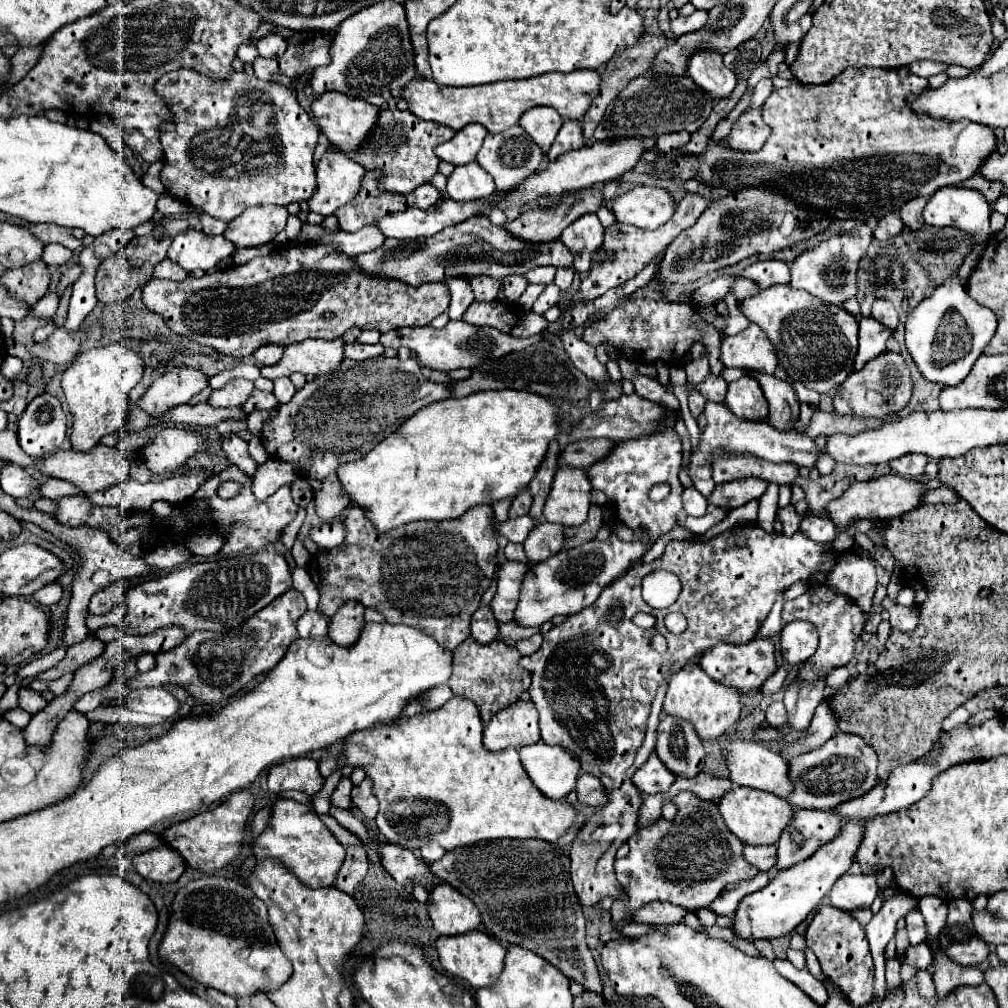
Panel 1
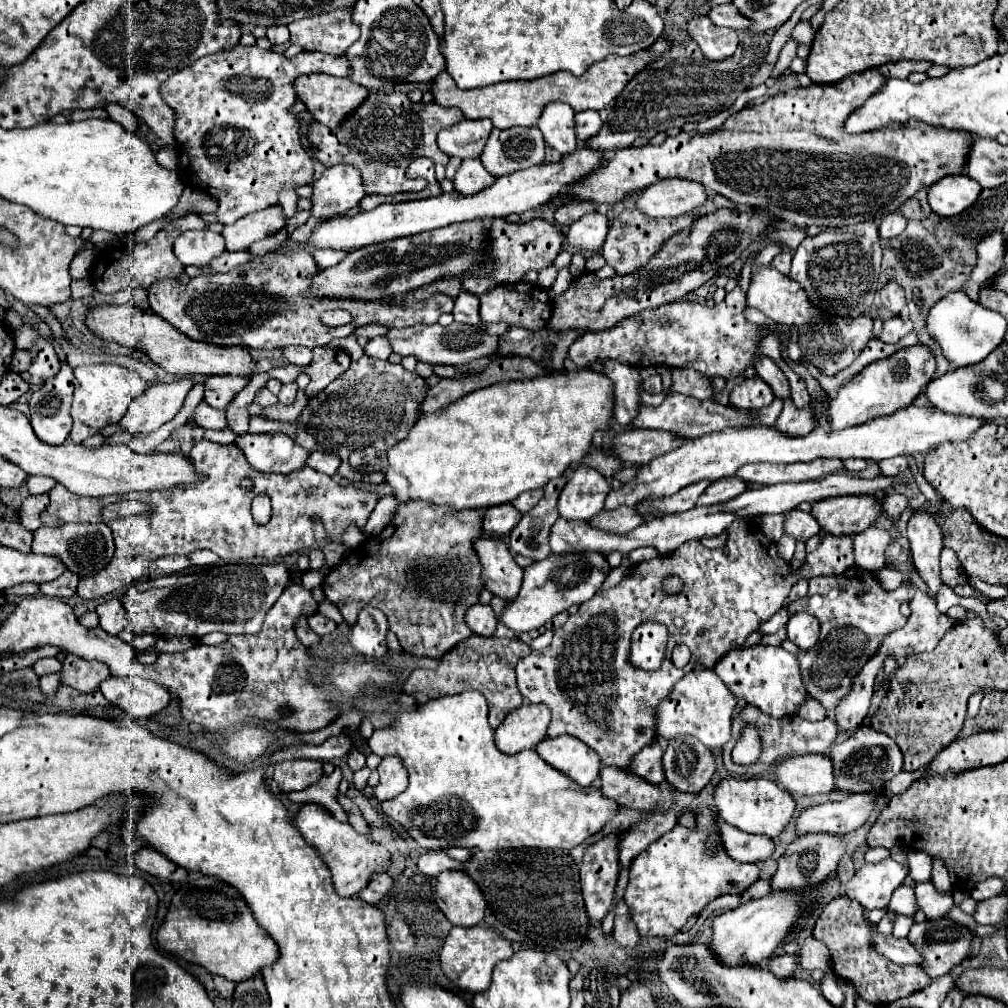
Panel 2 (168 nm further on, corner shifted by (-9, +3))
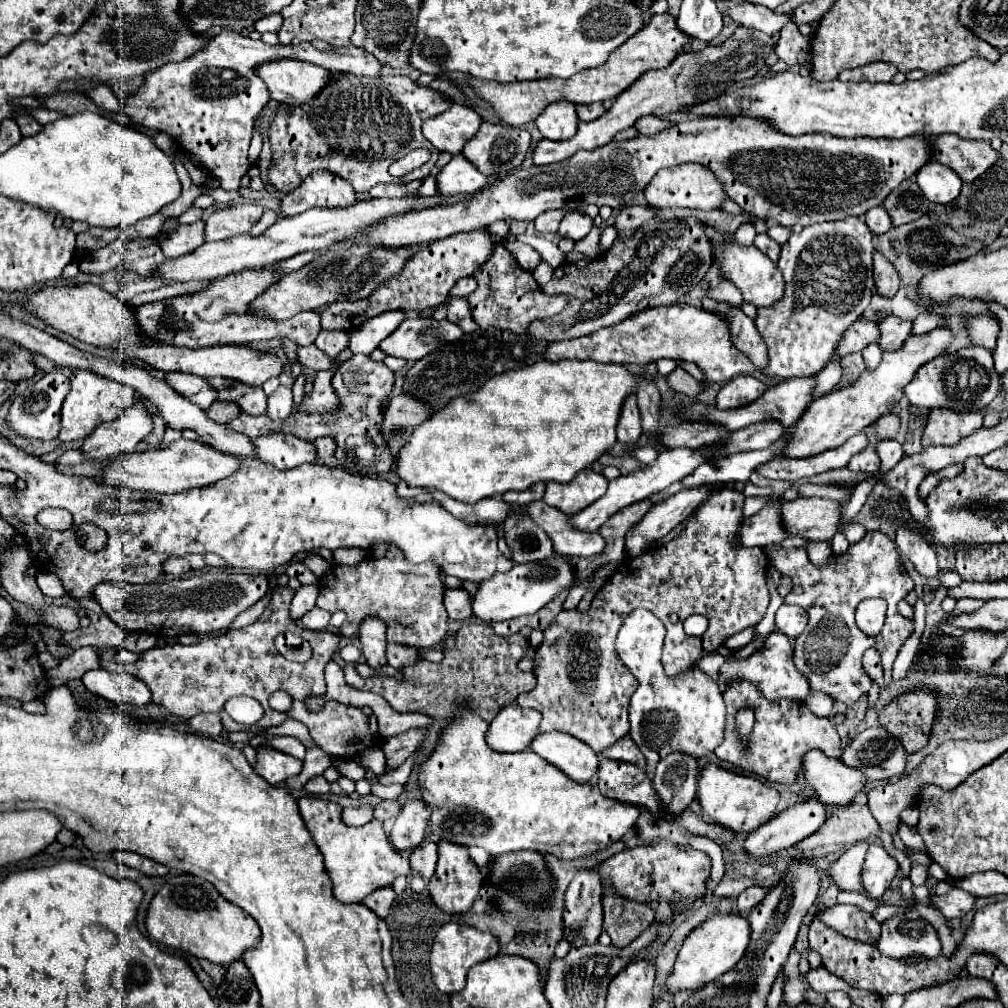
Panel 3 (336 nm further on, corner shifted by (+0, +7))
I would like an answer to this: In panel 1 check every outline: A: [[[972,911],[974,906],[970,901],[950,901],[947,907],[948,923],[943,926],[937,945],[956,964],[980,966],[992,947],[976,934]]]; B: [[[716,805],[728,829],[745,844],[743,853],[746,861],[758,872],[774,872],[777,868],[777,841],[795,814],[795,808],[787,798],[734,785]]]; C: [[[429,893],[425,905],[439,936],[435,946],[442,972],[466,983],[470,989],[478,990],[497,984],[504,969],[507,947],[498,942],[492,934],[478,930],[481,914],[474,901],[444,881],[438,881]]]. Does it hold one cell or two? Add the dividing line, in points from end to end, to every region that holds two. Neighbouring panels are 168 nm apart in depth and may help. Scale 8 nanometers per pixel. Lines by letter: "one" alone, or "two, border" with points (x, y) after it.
A: one
B: two, border (776, 844), (760, 845), (745, 845)
C: two, border (477, 930), (467, 930), (460, 934), (439, 936)

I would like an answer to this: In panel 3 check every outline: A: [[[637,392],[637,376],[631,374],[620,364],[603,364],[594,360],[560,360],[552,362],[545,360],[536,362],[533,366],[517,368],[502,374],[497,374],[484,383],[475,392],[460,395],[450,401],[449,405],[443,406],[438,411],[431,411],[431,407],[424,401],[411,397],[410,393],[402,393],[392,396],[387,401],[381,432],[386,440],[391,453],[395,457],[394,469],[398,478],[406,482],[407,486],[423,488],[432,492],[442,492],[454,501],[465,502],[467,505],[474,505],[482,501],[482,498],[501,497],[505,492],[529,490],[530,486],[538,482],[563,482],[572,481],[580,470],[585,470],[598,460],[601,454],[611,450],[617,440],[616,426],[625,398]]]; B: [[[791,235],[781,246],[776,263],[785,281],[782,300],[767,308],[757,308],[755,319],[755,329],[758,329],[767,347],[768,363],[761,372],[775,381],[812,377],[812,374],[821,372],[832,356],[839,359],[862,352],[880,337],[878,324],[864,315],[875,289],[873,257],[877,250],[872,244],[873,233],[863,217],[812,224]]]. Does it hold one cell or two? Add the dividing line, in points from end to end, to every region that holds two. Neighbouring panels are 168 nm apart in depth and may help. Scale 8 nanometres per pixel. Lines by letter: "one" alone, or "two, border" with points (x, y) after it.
A: two, border (432, 412), (410, 433), (408, 439), (397, 452), (396, 457)
B: two, border (864, 315), (858, 317), (842, 333), (834, 349), (834, 355)

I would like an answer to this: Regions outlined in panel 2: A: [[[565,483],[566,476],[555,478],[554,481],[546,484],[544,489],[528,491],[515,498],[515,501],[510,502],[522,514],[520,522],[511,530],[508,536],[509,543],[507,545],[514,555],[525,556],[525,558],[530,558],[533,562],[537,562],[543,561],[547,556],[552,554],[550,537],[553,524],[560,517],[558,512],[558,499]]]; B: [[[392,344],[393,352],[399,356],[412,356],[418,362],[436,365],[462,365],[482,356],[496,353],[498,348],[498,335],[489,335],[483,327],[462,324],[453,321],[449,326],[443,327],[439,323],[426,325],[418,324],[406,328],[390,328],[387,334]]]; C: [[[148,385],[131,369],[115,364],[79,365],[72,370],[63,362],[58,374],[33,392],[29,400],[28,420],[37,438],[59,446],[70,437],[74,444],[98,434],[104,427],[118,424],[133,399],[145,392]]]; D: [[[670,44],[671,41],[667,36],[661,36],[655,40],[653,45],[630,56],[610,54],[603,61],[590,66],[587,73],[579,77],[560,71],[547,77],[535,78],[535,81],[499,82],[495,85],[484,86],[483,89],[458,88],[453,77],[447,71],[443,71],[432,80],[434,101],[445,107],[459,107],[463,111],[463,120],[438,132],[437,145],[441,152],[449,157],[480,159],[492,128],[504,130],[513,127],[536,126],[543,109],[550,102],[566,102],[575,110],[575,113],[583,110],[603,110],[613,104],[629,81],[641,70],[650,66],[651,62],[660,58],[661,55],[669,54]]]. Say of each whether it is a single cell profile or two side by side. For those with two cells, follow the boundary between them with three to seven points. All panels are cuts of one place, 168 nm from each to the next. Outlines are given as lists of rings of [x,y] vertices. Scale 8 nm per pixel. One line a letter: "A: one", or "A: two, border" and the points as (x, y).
A: two, border (544, 489), (540, 500), (522, 515)
B: one
C: two, border (73, 370), (72, 372), (78, 385), (73, 391), (69, 410), (71, 419), (70, 436)
D: two, border (463, 117), (471, 119), (486, 117), (494, 127)

